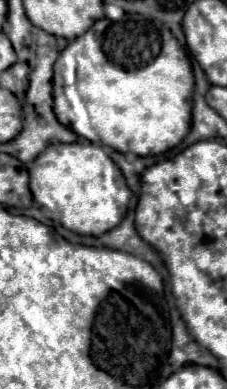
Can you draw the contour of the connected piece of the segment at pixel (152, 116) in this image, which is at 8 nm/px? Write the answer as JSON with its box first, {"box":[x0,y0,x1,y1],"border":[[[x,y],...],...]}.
{"box":[53,18,194,156],"border":[[[102,18],[98,20],[90,30],[88,30],[82,36],[76,38],[70,42],[67,47],[60,53],[54,68],[53,68],[53,110],[58,116],[58,120],[74,130],[78,136],[94,142],[94,144],[104,144],[104,146],[110,146],[122,154],[126,152],[132,152],[136,156],[148,156],[148,154],[162,154],[174,146],[178,146],[186,134],[190,132],[190,124],[192,124],[192,90],[194,90],[194,72],[192,72],[192,66],[190,66],[190,60],[188,60],[188,54],[184,52],[184,48],[178,44],[178,40],[172,36],[172,32],[158,24],[158,22],[136,22],[136,30],[130,30],[128,28],[128,22],[112,22],[108,18]]]}

